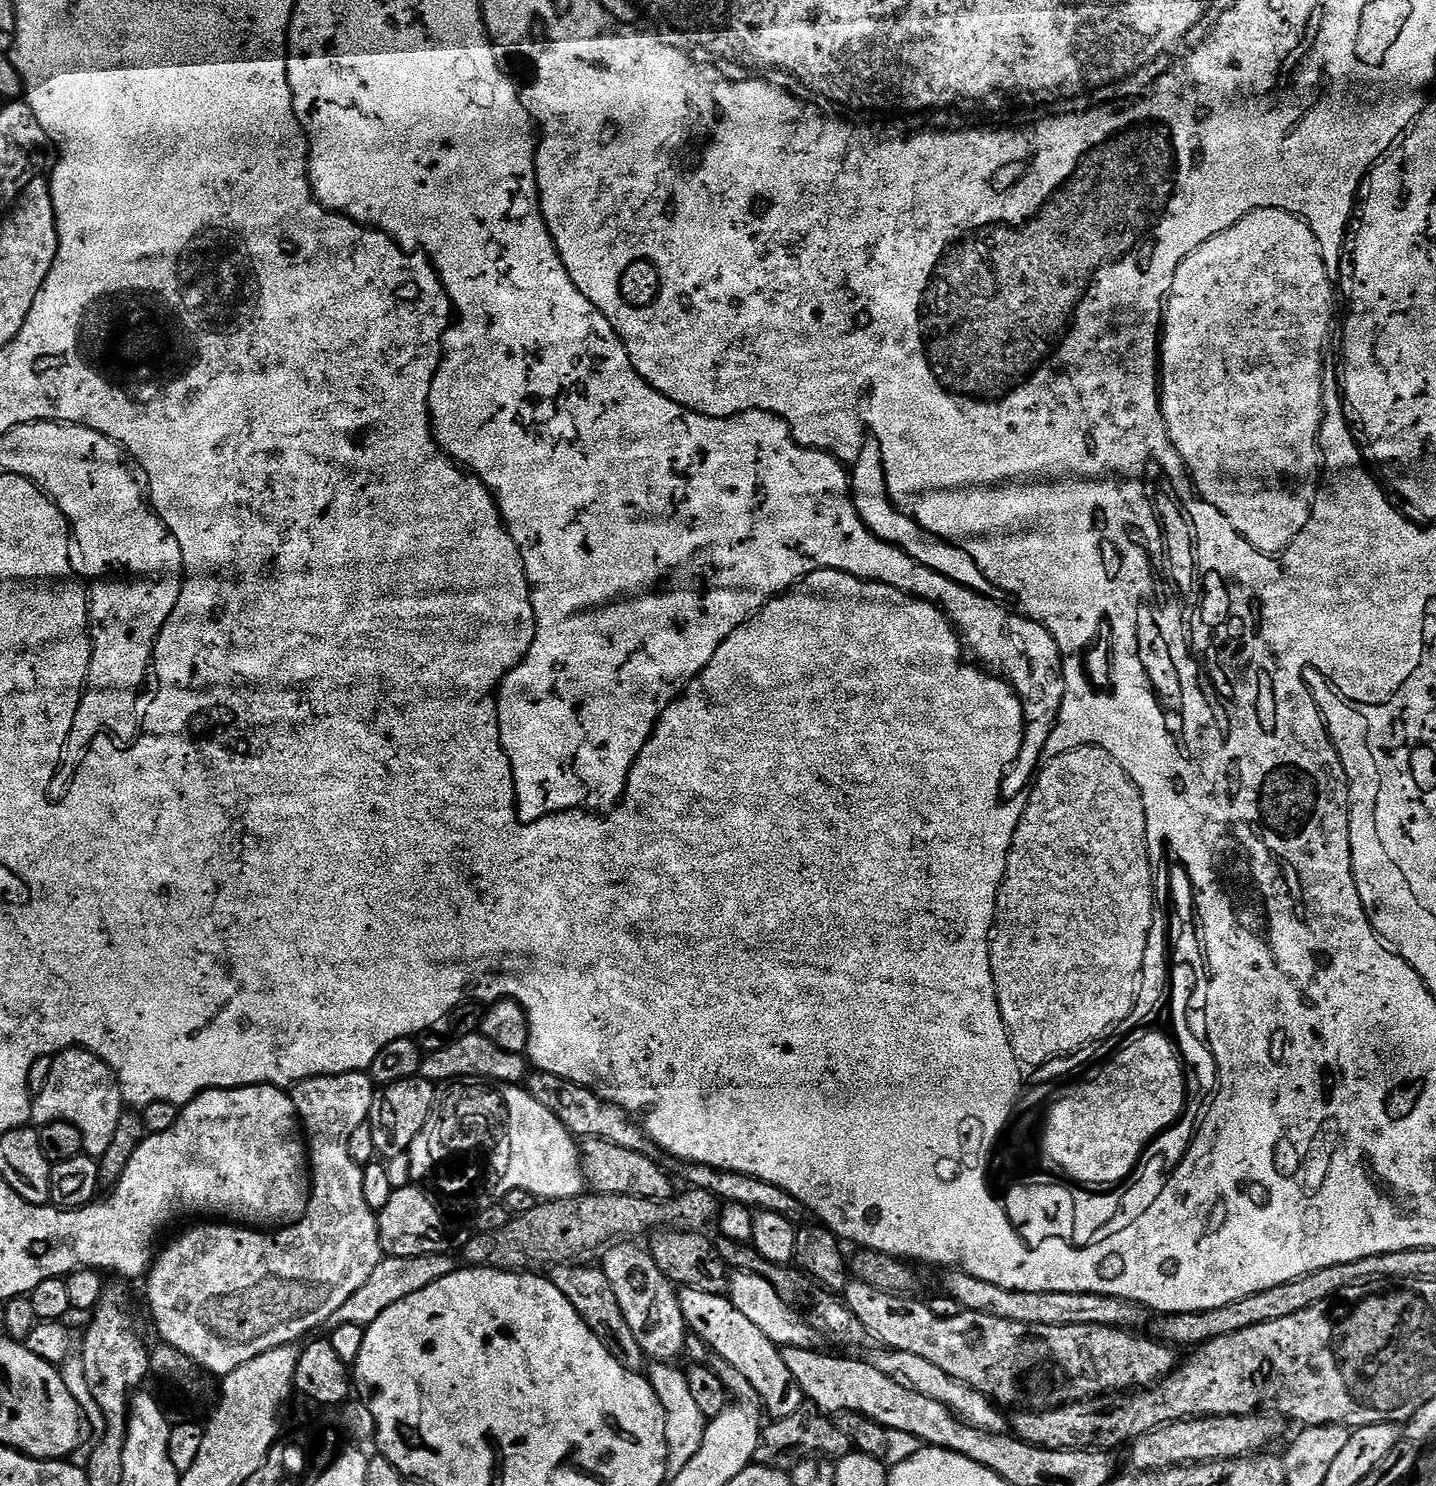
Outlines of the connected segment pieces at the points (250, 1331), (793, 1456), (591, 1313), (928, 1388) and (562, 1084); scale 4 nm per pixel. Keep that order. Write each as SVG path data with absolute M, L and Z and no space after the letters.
M367 1071L338 1074L337 1076L315 1076L309 1080L301 1080L291 1089L290 1095L296 1114L300 1118L303 1131L306 1133L306 1148L310 1153L310 1175L312 1177L312 1197L308 1200L308 1213L296 1221L295 1224L277 1227L275 1230L257 1230L252 1226L241 1226L235 1222L200 1222L197 1228L188 1228L177 1240L172 1240L164 1249L159 1249L158 1255L153 1259L151 1269L146 1277L148 1283L148 1308L152 1311L152 1318L156 1328L160 1331L160 1340L174 1350L189 1356L205 1373L213 1372L217 1378L223 1378L238 1370L250 1358L258 1358L258 1354L266 1354L275 1348L287 1344L296 1344L299 1336L315 1330L319 1324L327 1325L331 1321L334 1310L354 1294L354 1290L362 1290L366 1278L374 1274L374 1270L385 1259L385 1254L380 1248L380 1221L377 1213L366 1202L362 1184L364 1182L364 1168L350 1158L350 1134L358 1130L369 1119L368 1111L373 1111L374 1101L378 1092L374 1081Z
M815 1406L799 1408L790 1418L773 1419L772 1425L765 1427L760 1433L760 1445L756 1451L755 1463L764 1464L768 1468L791 1470L796 1464L809 1457L823 1454L828 1458L847 1456L853 1451L851 1438L844 1430L832 1425L833 1417L820 1411Z
M583 1264L557 1265L548 1274L549 1280L554 1282L558 1290L569 1299L574 1310L578 1311L579 1317L594 1330L596 1336L601 1337L604 1345L614 1355L614 1358L621 1362L632 1372L640 1372L643 1364L646 1364L646 1357L642 1346L638 1346L638 1338L634 1330L626 1323L625 1315L615 1297L614 1288L601 1267L582 1266Z
M884 1350L881 1353L881 1356L871 1357L870 1363L878 1370L886 1373L887 1376L892 1376L895 1380L907 1384L915 1392L921 1392L938 1402L942 1402L951 1412L955 1412L961 1420L964 1420L970 1426L981 1428L983 1432L1004 1434L1009 1431L1009 1417L1003 1416L1000 1413L1003 1411L993 1401L982 1395L978 1390L971 1388L966 1382L962 1382L958 1378L950 1378L950 1374L946 1374L944 1370L938 1370L938 1366L934 1366L932 1362L926 1362L926 1358L918 1358L916 1354L891 1350Z
M539 1070L533 1071L527 1077L526 1089L538 1102L552 1110L576 1138L609 1140L614 1142L614 1146L634 1150L643 1156L657 1155L657 1146L643 1123L625 1108L619 1108L617 1104L602 1099L592 1089L583 1088L582 1085L570 1082L566 1078L558 1078L554 1074L546 1074Z

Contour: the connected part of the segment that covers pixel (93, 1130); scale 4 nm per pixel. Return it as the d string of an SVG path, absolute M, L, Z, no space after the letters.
M68 1048L65 1052L59 1053L51 1061L52 1069L48 1072L48 1085L41 1090L40 1093L35 1093L34 1099L30 1104L30 1120L33 1125L39 1126L42 1124L49 1124L50 1122L70 1122L74 1126L78 1126L78 1130L82 1130L84 1135L84 1150L87 1155L93 1158L101 1158L110 1149L110 1144L114 1141L115 1131L118 1130L118 1122L122 1113L122 1097L120 1095L120 1083L116 1081L116 1076L110 1070L110 1066L106 1066L106 1062L102 1062L102 1058L98 1058L94 1053L87 1052L85 1048Z

